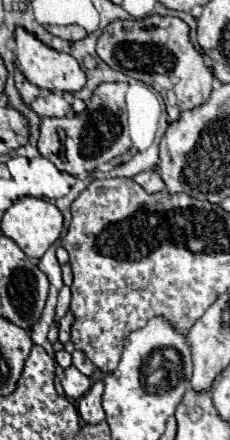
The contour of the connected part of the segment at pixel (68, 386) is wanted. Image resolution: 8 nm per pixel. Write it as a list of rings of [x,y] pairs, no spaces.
[[[71,365],[69,369],[65,369],[65,377],[61,379],[61,385],[63,385],[65,395],[69,399],[79,399],[79,397],[83,397],[89,391],[91,381],[89,381],[89,377],[85,377],[81,371],[77,371]]]

